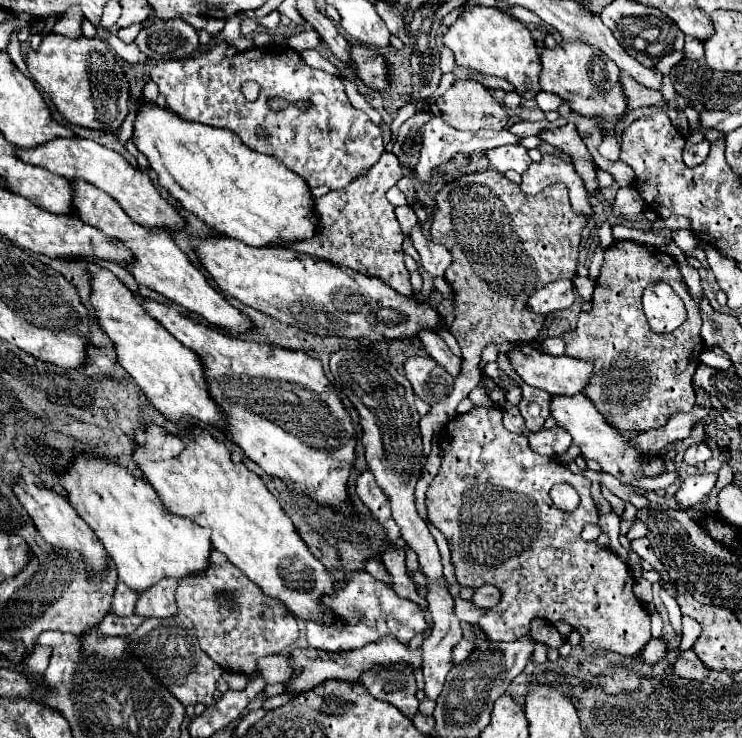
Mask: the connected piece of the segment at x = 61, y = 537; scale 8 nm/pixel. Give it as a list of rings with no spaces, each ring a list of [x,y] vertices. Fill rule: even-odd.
[[[23,479],[13,483],[13,493],[19,499],[19,503],[29,511],[29,517],[35,525],[35,529],[39,531],[39,535],[61,549],[77,549],[85,555],[85,559],[89,559],[89,563],[93,563],[93,567],[101,567],[101,563],[105,563],[105,549],[101,547],[99,539],[93,535],[91,527],[77,515],[77,511],[69,505],[69,501],[55,493],[53,489],[35,485],[35,483],[25,483]]]

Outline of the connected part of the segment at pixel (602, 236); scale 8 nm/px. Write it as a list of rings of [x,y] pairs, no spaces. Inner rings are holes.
[[[605,221],[601,227],[599,227],[599,241],[603,251],[613,243],[613,235],[611,235],[611,223]]]

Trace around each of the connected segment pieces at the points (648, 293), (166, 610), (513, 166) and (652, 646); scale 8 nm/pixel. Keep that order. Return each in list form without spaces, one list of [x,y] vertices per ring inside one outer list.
[[[664,282],[651,283],[643,293],[643,309],[655,333],[671,333],[685,321],[685,305]]]
[[[161,579],[149,591],[139,595],[135,613],[145,617],[163,617],[163,619],[175,617],[177,615],[175,589],[177,589],[177,579]]]
[[[503,145],[503,147],[495,147],[495,149],[489,149],[489,151],[483,151],[485,157],[489,159],[491,167],[499,173],[505,173],[505,171],[517,171],[517,173],[523,173],[529,165],[531,165],[531,159],[527,155],[527,149],[523,145]]]
[[[651,639],[645,645],[645,651],[641,651],[641,659],[647,663],[657,663],[657,661],[665,659],[665,653],[667,653],[665,641],[663,639]]]

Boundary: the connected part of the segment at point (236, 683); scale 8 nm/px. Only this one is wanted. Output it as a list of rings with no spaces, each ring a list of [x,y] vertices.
[[[223,671],[223,675],[221,675],[221,677],[227,681],[229,689],[245,689],[245,687],[247,687],[247,681],[249,681],[245,675],[231,673],[231,671]]]

